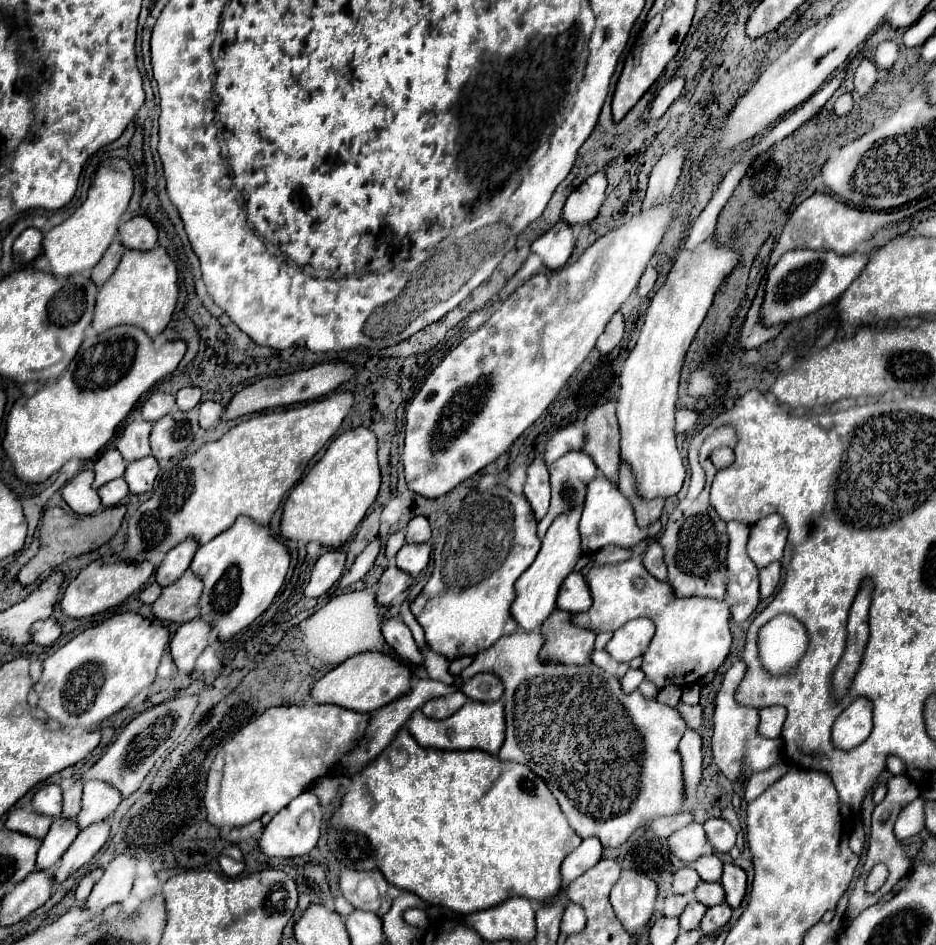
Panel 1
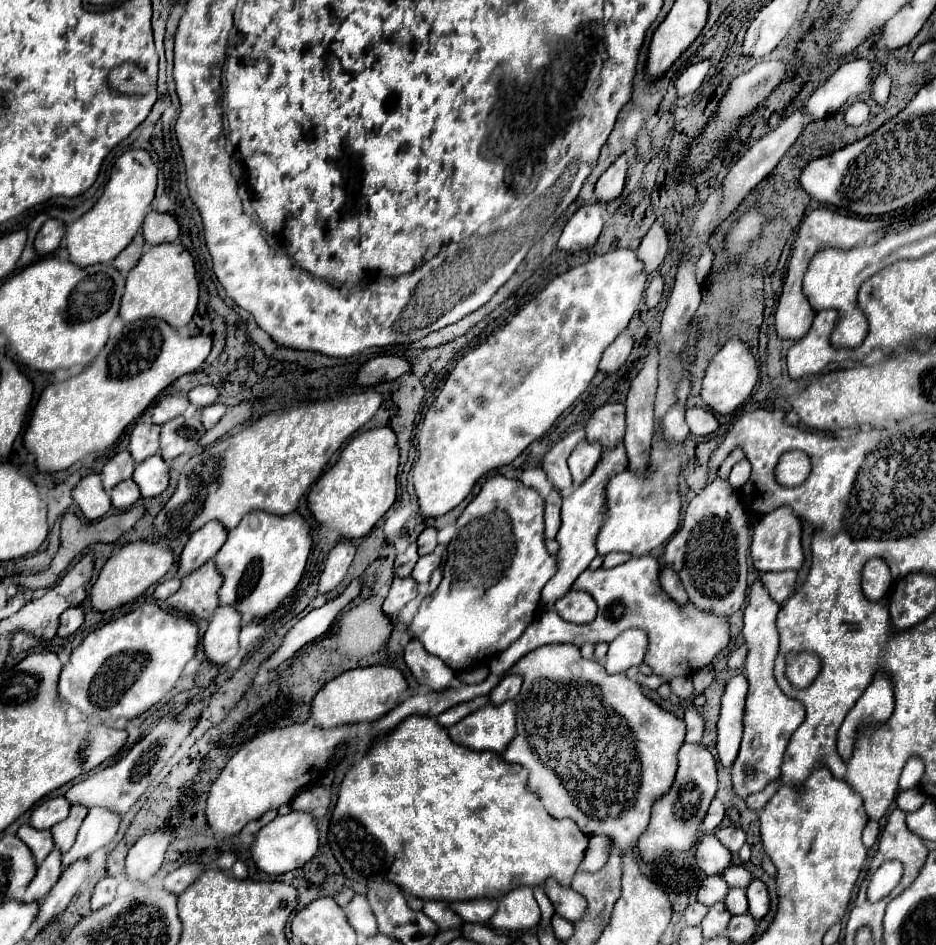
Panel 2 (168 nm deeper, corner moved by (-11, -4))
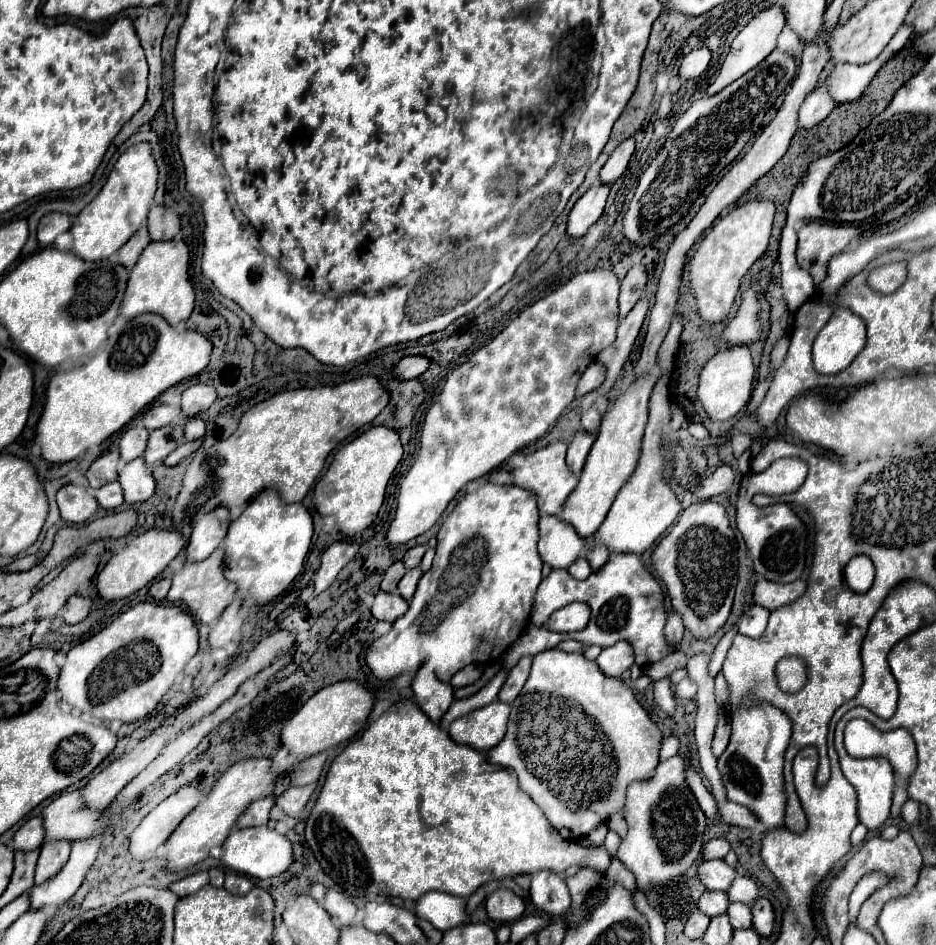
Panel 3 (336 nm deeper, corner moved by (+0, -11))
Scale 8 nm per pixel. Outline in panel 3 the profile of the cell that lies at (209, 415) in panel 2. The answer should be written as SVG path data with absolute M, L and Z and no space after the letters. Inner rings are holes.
M195 416L195 418L189 418L189 422L185 424L185 440L199 440L205 436L205 422Z

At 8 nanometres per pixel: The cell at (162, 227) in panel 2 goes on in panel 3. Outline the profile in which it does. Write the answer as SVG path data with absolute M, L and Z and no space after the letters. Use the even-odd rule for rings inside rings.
M153 206L149 212L149 234L151 240L169 240L181 230L181 218L163 206Z

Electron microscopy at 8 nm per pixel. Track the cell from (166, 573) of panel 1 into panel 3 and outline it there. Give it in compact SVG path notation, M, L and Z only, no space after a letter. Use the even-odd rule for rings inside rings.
M215 508L205 514L193 528L187 544L187 560L205 560L223 542L229 528L229 510Z

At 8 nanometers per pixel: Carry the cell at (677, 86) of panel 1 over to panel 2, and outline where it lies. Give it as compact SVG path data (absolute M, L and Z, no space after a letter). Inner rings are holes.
M700 61L696 65L690 65L676 81L676 93L678 97L686 97L686 95L692 95L704 81L706 73L710 69L710 61Z

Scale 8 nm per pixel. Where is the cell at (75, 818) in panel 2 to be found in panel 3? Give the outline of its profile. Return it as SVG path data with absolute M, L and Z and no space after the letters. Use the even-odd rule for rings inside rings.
M65 840L59 842L49 842L41 846L41 854L37 860L37 870L35 870L35 884L43 884L45 880L51 880L57 876L57 872L65 866L69 860L71 846Z

